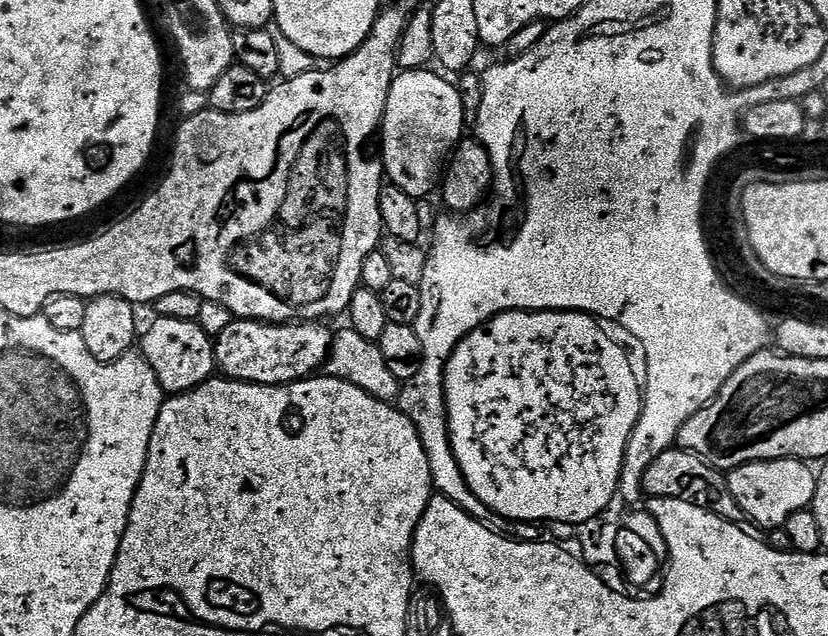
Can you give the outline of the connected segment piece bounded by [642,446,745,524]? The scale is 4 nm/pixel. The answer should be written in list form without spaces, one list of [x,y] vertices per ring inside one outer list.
[[[679,446],[667,448],[654,462],[643,469],[644,485],[642,491],[655,500],[681,500],[694,506],[702,506],[732,524],[740,524],[745,519],[744,511],[734,502],[734,494],[730,494],[728,477],[721,469],[713,468],[707,460]]]

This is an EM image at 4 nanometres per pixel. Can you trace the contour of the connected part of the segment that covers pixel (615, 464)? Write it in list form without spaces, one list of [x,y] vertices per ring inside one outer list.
[[[502,312],[499,316],[492,317],[487,324],[474,329],[465,340],[456,345],[454,354],[448,359],[448,365],[444,371],[444,389],[448,403],[448,429],[458,466],[466,479],[472,480],[472,488],[476,488],[476,492],[480,492],[480,496],[484,496],[484,500],[488,500],[492,508],[500,508],[500,512],[505,512],[507,516],[528,516],[530,518],[552,516],[555,519],[584,520],[585,517],[600,511],[600,508],[603,508],[608,502],[608,497],[615,487],[617,472],[620,470],[620,452],[624,452],[624,440],[628,440],[628,428],[632,428],[632,420],[636,420],[638,399],[636,380],[632,380],[632,372],[628,372],[628,364],[624,364],[624,356],[620,356],[620,352],[616,352],[616,348],[612,348],[612,344],[608,344],[608,340],[604,340],[600,332],[596,332],[596,324],[592,324],[592,320],[584,320],[584,316],[544,316],[540,312]]]

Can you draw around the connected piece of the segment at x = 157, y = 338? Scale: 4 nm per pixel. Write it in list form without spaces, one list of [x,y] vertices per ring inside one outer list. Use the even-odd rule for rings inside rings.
[[[165,316],[153,321],[145,332],[143,329],[138,340],[138,351],[150,366],[150,370],[154,370],[165,393],[191,392],[199,384],[205,384],[206,381],[213,379],[217,371],[214,340],[206,334],[206,330],[202,330],[200,324],[195,320],[178,322],[178,318]]]

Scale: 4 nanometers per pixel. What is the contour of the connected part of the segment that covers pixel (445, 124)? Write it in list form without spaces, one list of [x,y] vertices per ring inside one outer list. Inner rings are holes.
[[[404,70],[397,75],[388,95],[382,125],[382,159],[387,179],[402,190],[406,190],[406,194],[413,196],[417,202],[423,201],[423,196],[437,191],[442,169],[451,157],[452,149],[465,135],[464,100],[460,97],[459,90],[450,81],[443,80],[448,78],[441,75],[439,71],[436,71],[437,73],[428,71]]]

